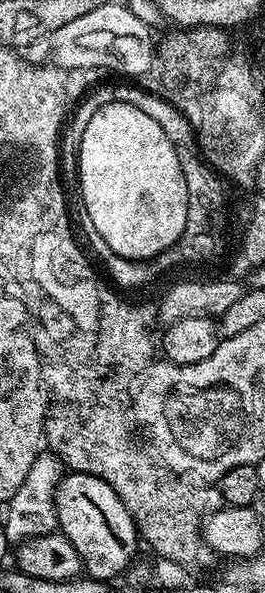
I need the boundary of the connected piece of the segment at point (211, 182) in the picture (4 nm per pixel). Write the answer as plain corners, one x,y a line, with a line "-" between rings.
126,84
130,86
102,86
95,85
93,89
81,99
78,111
73,111
68,126
74,132
80,132
86,127
86,121
100,108
104,108
113,102
120,104
132,104
132,108
140,108
140,112
152,116
160,128
174,142
176,156
180,160
180,168
184,172
184,180
188,184
188,220
184,224
184,232
173,248
166,251
164,261
170,266
178,266
181,262
198,262
201,258
214,258
222,250
226,242
226,194
222,186
217,182
215,171
208,168
207,163
200,157
200,151
195,139
191,137
192,131
186,125
183,117
175,106
161,93
153,94
150,90
141,90
138,84

